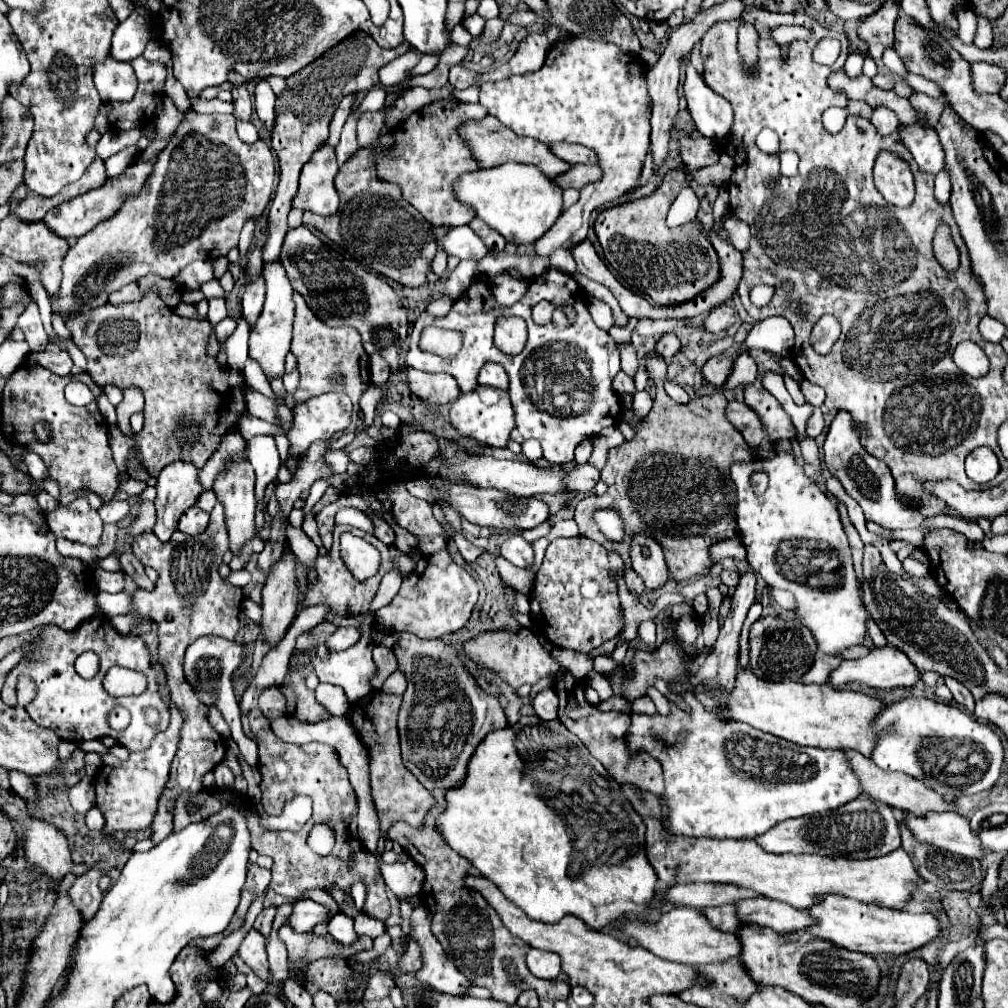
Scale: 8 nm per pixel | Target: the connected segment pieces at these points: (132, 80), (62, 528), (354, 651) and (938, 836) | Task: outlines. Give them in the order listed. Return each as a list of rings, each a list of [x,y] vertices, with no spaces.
[[[107,58],[105,62],[95,66],[93,80],[103,102],[129,102],[129,98],[133,98],[133,94],[137,92],[137,76],[133,74],[129,62]]]
[[[81,496],[67,506],[47,514],[47,524],[55,536],[71,542],[99,546],[103,534],[103,520],[97,510],[89,508],[86,496]]]
[[[365,632],[365,636],[361,636],[361,640],[355,646],[351,646],[349,650],[345,650],[345,652],[331,652],[327,660],[321,660],[319,656],[295,654],[291,658],[291,666],[301,668],[305,676],[313,668],[321,682],[329,682],[329,684],[341,686],[345,690],[349,702],[357,702],[357,698],[365,698],[365,694],[369,694],[369,690],[373,690],[371,678],[377,674],[377,666],[375,666],[373,658],[371,658],[371,650],[373,650],[373,640],[371,640],[369,632]]]
[[[933,812],[925,816],[907,814],[901,820],[907,830],[911,830],[917,842],[925,842],[927,846],[937,846],[939,850],[949,850],[951,854],[977,858],[985,856],[977,836],[971,832],[969,822],[955,812]]]

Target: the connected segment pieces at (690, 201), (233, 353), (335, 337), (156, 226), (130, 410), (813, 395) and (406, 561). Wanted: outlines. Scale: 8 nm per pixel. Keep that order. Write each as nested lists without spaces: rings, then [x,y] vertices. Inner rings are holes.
[[[691,186],[683,188],[679,192],[679,196],[675,198],[675,202],[671,204],[667,224],[669,226],[681,226],[685,222],[691,222],[697,216],[697,208],[699,208],[699,198],[697,198],[695,190]]]
[[[245,320],[237,322],[235,332],[224,342],[225,354],[227,354],[227,366],[231,370],[243,370],[248,359],[248,342],[250,326]]]
[[[293,294],[295,302],[295,322],[293,322],[293,342],[291,352],[297,358],[297,368],[301,374],[301,382],[293,394],[295,404],[307,402],[313,396],[319,396],[323,392],[347,392],[349,398],[359,400],[361,392],[369,386],[369,356],[363,348],[361,336],[357,330],[349,326],[341,328],[329,328],[325,326],[305,304],[301,294]],[[333,374],[343,374],[345,382],[337,384],[333,382]]]
[[[189,110],[183,114],[181,124],[177,126],[177,130],[173,132],[171,142],[155,156],[153,162],[153,174],[149,174],[149,178],[145,180],[145,186],[141,188],[141,194],[133,194],[133,198],[127,198],[121,208],[117,210],[117,214],[113,214],[111,218],[99,222],[93,230],[89,230],[87,234],[83,234],[81,238],[77,238],[77,244],[71,246],[63,258],[63,282],[61,282],[61,292],[59,298],[51,298],[53,310],[57,314],[69,314],[69,312],[85,312],[91,310],[95,306],[101,306],[107,302],[107,296],[119,288],[123,288],[125,284],[131,284],[147,274],[157,274],[161,278],[173,278],[175,274],[179,274],[187,264],[191,264],[193,260],[217,260],[217,258],[226,257],[229,250],[233,246],[237,246],[239,242],[239,232],[243,228],[243,222],[247,220],[247,216],[261,216],[265,212],[265,206],[271,198],[273,192],[273,180],[275,180],[275,166],[273,166],[273,154],[271,148],[267,146],[265,140],[257,140],[255,144],[245,144],[239,140],[237,132],[235,132],[235,118],[231,114],[199,114],[195,110]]]
[[[135,386],[125,388],[123,390],[123,400],[117,406],[117,424],[119,424],[119,428],[125,436],[135,436],[133,430],[131,430],[129,418],[131,418],[131,414],[141,412],[141,410],[143,410],[143,394]]]
[[[803,380],[803,382],[801,382],[801,390],[803,390],[805,400],[807,400],[809,404],[813,404],[813,406],[821,406],[821,404],[823,404],[825,392],[823,392],[819,386],[811,384],[809,380]]]
[[[337,526],[337,528],[333,530],[333,550],[331,550],[331,554],[325,554],[325,556],[319,556],[319,558],[317,558],[317,562],[315,562],[315,570],[317,570],[317,574],[319,574],[319,580],[317,580],[315,584],[309,584],[309,586],[307,586],[307,590],[305,590],[305,598],[303,598],[303,606],[311,606],[311,604],[329,604],[331,610],[333,610],[333,612],[327,616],[329,622],[335,622],[335,624],[339,624],[339,626],[351,624],[351,626],[361,628],[361,620],[363,620],[365,612],[369,610],[369,604],[371,604],[371,600],[373,600],[373,596],[375,596],[375,592],[377,592],[377,588],[379,588],[379,582],[381,582],[383,574],[391,568],[393,558],[397,558],[403,576],[409,576],[409,574],[413,572],[413,562],[411,562],[411,558],[409,558],[407,554],[397,552],[393,546],[385,546],[385,544],[379,542],[375,536],[371,536],[371,534],[363,534],[363,538],[369,538],[369,542],[381,552],[381,566],[379,566],[377,574],[371,576],[371,580],[359,582],[359,580],[351,574],[351,570],[345,566],[345,562],[343,562],[343,558],[341,558],[339,536],[341,536],[343,532],[359,534],[359,530],[357,530],[357,528],[351,528],[351,526]]]

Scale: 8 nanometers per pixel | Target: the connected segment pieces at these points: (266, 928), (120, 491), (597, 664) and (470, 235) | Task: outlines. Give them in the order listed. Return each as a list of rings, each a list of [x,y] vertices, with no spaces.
[[[265,908],[265,910],[257,916],[255,924],[253,924],[253,928],[259,930],[267,939],[272,930],[273,916],[275,916],[275,908]]]
[[[127,480],[127,482],[119,484],[119,488],[117,488],[113,500],[127,500],[127,498],[131,498],[131,496],[135,496],[135,494],[141,494],[145,488],[147,488],[145,482],[139,482],[139,480]]]
[[[611,655],[598,656],[593,661],[593,670],[601,674],[609,674],[616,669],[618,664]]]
[[[469,226],[449,228],[445,238],[437,240],[437,246],[445,254],[457,256],[459,260],[463,260],[463,258],[483,258],[489,252],[487,246],[475,236],[475,232]]]

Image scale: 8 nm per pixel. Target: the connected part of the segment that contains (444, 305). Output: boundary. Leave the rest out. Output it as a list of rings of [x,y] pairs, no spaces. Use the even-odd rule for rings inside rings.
[[[446,296],[431,300],[426,310],[435,316],[445,316],[451,309],[453,302]]]

